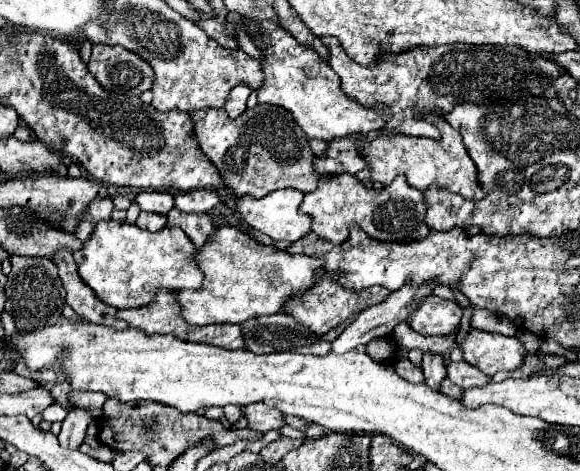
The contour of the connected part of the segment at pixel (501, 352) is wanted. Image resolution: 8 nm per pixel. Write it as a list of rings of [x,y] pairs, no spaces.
[[[471,330],[467,340],[461,342],[461,350],[463,360],[477,366],[487,376],[493,376],[499,370],[519,370],[525,364],[525,346],[515,336],[507,338],[493,332]]]

